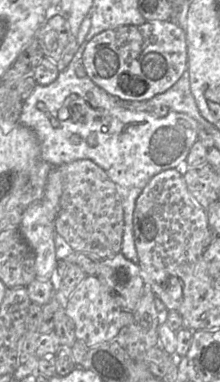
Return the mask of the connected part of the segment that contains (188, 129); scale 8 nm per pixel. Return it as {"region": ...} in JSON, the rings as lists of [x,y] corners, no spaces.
{"region":[[[87,43],[78,46],[69,64],[48,85],[36,84],[23,100],[19,124],[35,134],[40,159],[52,167],[89,159],[100,166],[114,182],[122,199],[124,233],[121,252],[138,263],[133,235],[133,213],[138,196],[152,177],[167,169],[184,168],[192,145],[198,140],[199,123],[185,113],[170,110],[161,118],[147,111],[134,111],[110,96],[91,79],[78,77],[76,67]]]}

